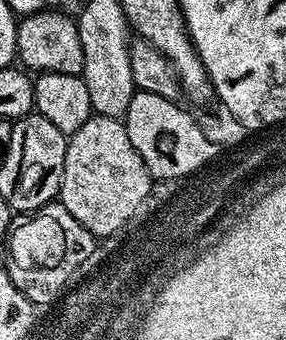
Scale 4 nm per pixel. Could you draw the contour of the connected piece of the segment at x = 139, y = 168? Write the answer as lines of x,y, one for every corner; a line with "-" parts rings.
91,115
84,127
69,134
62,184
61,205
98,239
112,236
125,221
127,224
152,193
150,172
117,117

